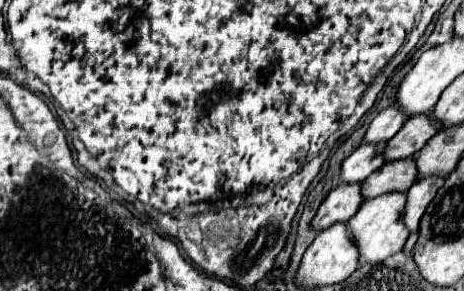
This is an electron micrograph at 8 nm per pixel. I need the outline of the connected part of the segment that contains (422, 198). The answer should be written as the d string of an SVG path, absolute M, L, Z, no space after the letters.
M430 175L430 177L424 177L420 181L416 181L410 191L408 191L408 203L406 203L406 211L404 211L404 221L406 221L406 227L414 233L418 229L418 223L420 223L420 217L424 215L426 207L430 205L430 201L434 199L438 187L442 187L444 183L444 177L438 177L438 175Z

